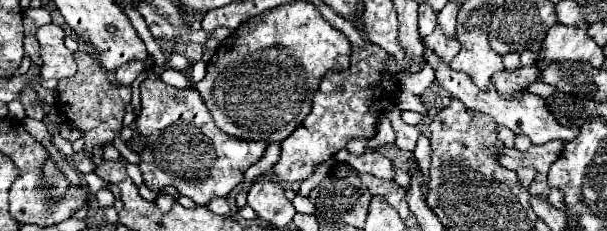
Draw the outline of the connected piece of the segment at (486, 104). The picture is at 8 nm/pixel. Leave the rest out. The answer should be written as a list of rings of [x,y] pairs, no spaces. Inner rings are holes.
[[[425,48],[425,60],[427,60],[427,64],[431,64],[431,66],[435,68],[437,82],[439,82],[453,98],[459,98],[459,100],[461,100],[467,108],[471,108],[471,110],[479,110],[479,112],[483,112],[483,114],[489,114],[489,116],[495,120],[495,124],[501,124],[501,126],[509,128],[513,134],[525,134],[525,136],[529,136],[531,142],[537,144],[537,146],[539,146],[539,144],[545,144],[545,142],[549,142],[549,140],[573,142],[573,140],[577,138],[577,134],[579,134],[579,128],[573,130],[573,128],[569,128],[569,126],[559,124],[559,122],[555,120],[555,116],[551,114],[551,110],[549,110],[547,102],[545,102],[545,98],[541,98],[541,96],[537,96],[537,94],[523,94],[523,96],[517,98],[517,100],[505,100],[505,98],[501,98],[501,96],[495,92],[493,86],[491,86],[489,90],[479,90],[479,88],[471,82],[471,78],[469,78],[467,74],[461,74],[461,72],[451,70],[451,68],[445,66],[437,56],[429,54],[427,48]]]

